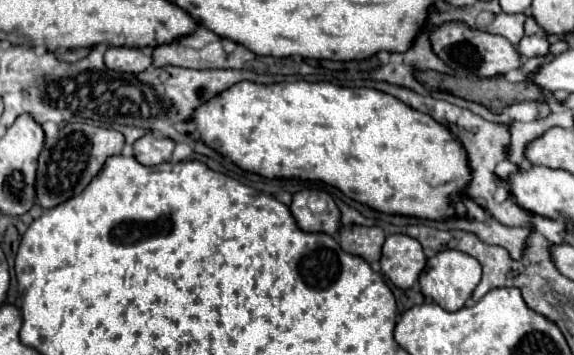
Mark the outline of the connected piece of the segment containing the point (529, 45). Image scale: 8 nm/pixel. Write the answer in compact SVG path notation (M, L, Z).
M540 32L535 35L524 36L517 47L519 54L526 57L545 55L547 49L549 49L549 41Z

